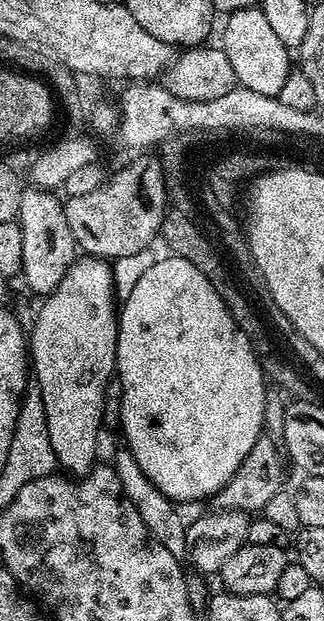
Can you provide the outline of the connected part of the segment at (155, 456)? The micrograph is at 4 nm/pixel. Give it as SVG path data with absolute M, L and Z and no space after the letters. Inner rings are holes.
M179 259L171 260L153 260L150 271L146 271L146 275L142 275L142 279L138 279L138 283L134 283L134 291L130 291L130 295L123 298L122 304L119 306L115 376L118 379L120 377L120 382L118 382L120 420L118 425L119 428L124 428L124 437L128 440L127 452L132 453L134 459L138 459L138 467L142 467L142 471L146 471L146 475L154 483L154 487L158 487L158 491L166 494L173 503L181 503L180 501L200 501L203 497L215 498L216 494L220 492L220 488L234 475L234 471L238 471L242 459L246 459L244 453L244 381L248 381L248 377L244 377L244 373L257 373L261 369L261 362L257 361L256 357L248 357L251 345L247 341L246 335L235 325L226 303L220 298L218 291L214 291L210 279L206 279L206 275L202 275L202 271L198 271L194 267L194 263Z

